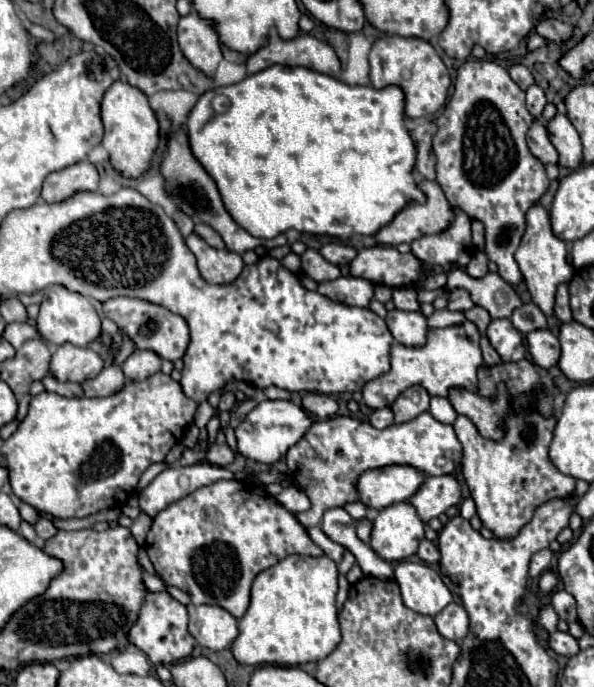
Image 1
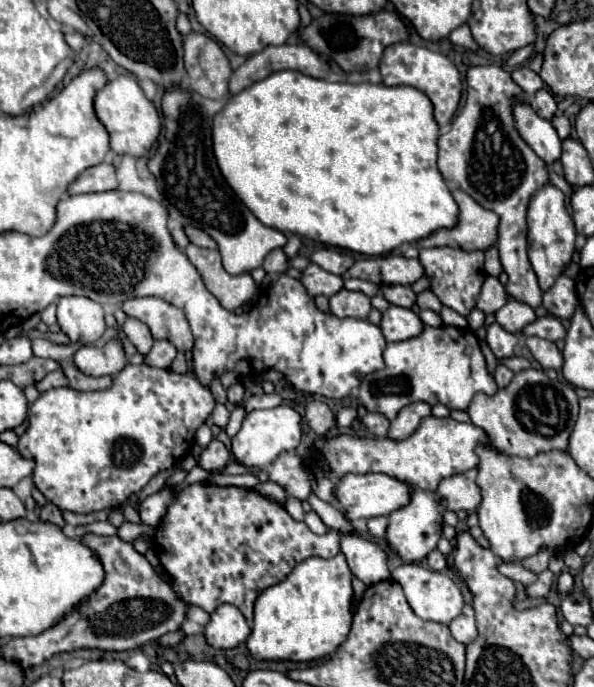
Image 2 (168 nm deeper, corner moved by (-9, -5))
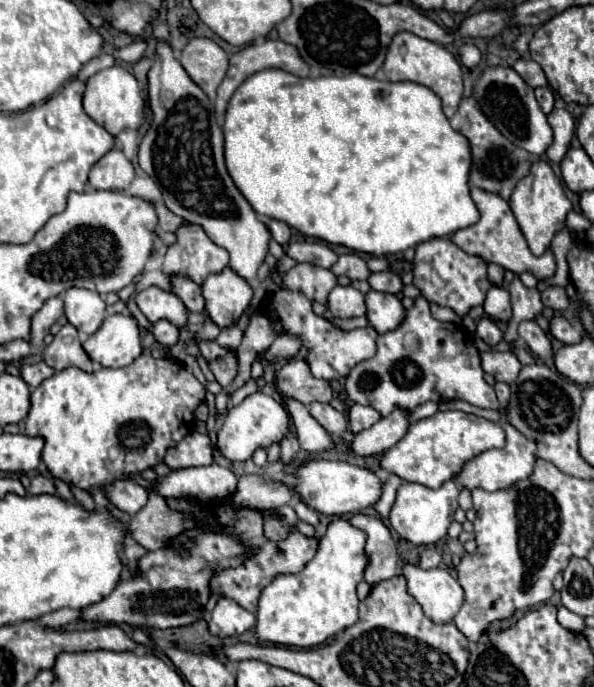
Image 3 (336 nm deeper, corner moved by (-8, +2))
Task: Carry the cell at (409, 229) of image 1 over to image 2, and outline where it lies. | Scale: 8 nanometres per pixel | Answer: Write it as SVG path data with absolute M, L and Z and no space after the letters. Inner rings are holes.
M453 189L453 199L457 201L459 215L457 223L451 229L437 229L429 237L419 239L419 247L459 247L463 251L485 251L497 241L497 223L499 217L493 211L483 209L475 199L471 199L465 191Z

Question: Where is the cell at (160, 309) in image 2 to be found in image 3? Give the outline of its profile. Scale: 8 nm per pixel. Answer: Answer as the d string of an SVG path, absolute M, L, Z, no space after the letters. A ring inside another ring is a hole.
M148 286L136 294L136 304L144 312L144 316L154 324L162 318L170 320L176 326L184 326L188 322L186 306L176 294L164 292L156 286Z

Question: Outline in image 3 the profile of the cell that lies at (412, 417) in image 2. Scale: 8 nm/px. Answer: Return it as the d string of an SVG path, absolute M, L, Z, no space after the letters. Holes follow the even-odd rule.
M392 412L390 416L380 418L374 426L358 432L350 442L350 448L360 458L384 454L406 434L408 426L404 412Z

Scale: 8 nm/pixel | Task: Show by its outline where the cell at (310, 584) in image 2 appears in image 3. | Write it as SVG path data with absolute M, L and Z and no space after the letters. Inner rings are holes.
M338 518L332 520L326 534L320 538L316 556L306 564L306 568L298 574L276 576L262 592L258 614L256 614L256 638L260 642L284 644L284 646L298 646L298 648L312 648L322 644L326 638L334 636L336 632L352 626L358 622L358 596L356 586L364 580L364 570L368 564L366 552L366 532L352 526L348 520Z

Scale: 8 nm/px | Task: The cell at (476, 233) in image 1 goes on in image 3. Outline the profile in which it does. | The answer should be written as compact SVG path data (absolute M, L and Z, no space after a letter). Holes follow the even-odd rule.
M488 264L488 276L494 286L504 286L504 268L498 264Z

